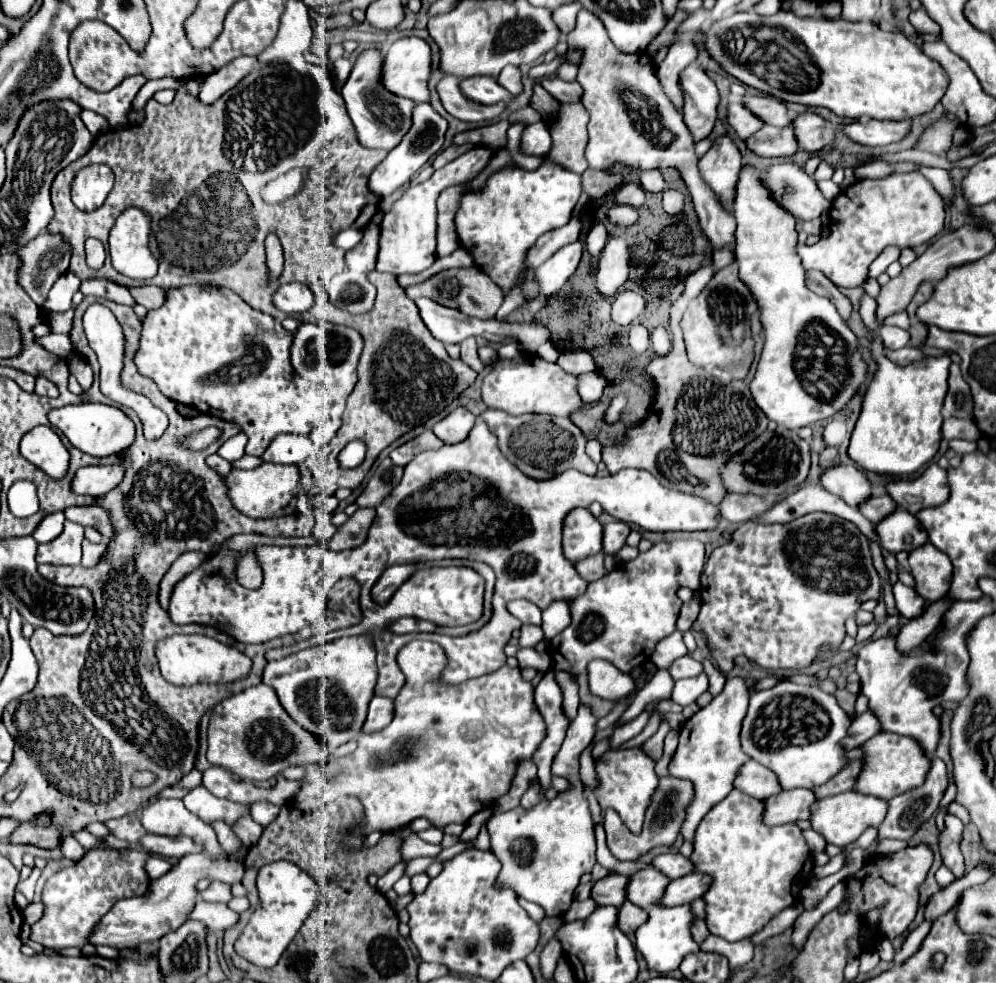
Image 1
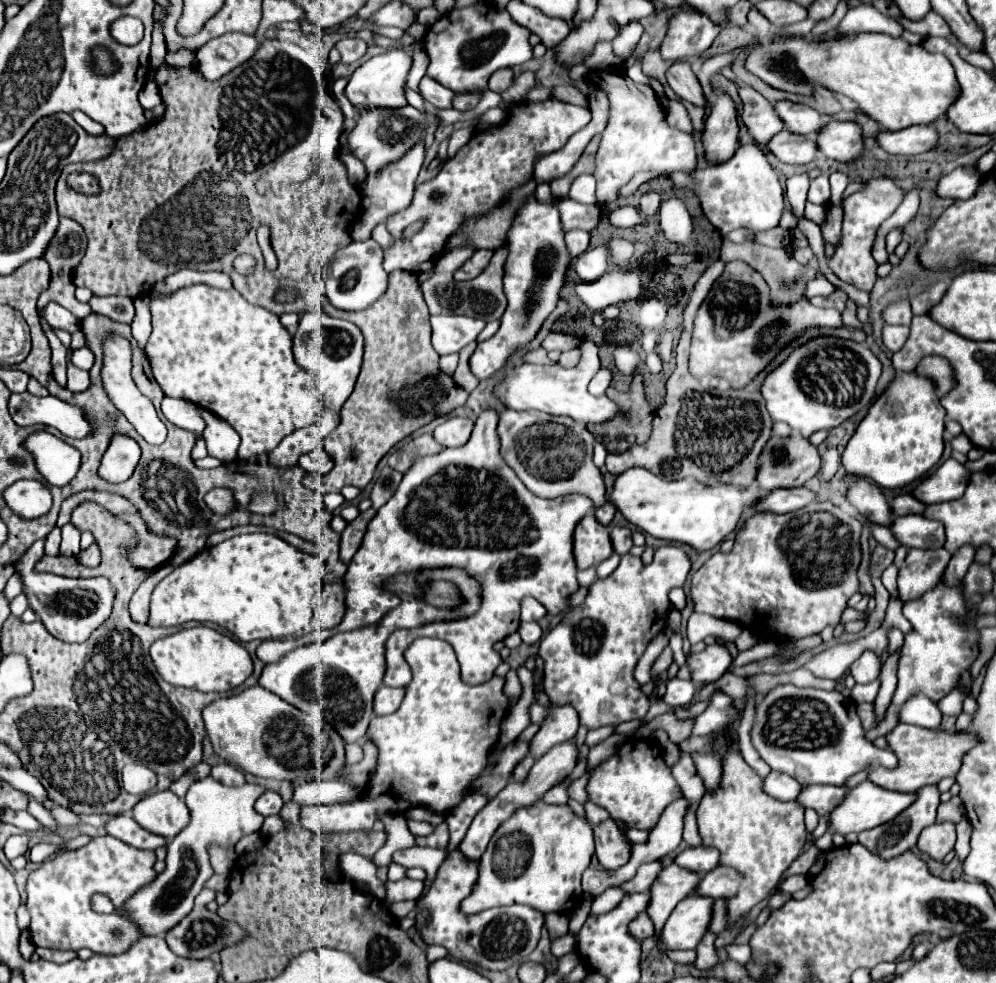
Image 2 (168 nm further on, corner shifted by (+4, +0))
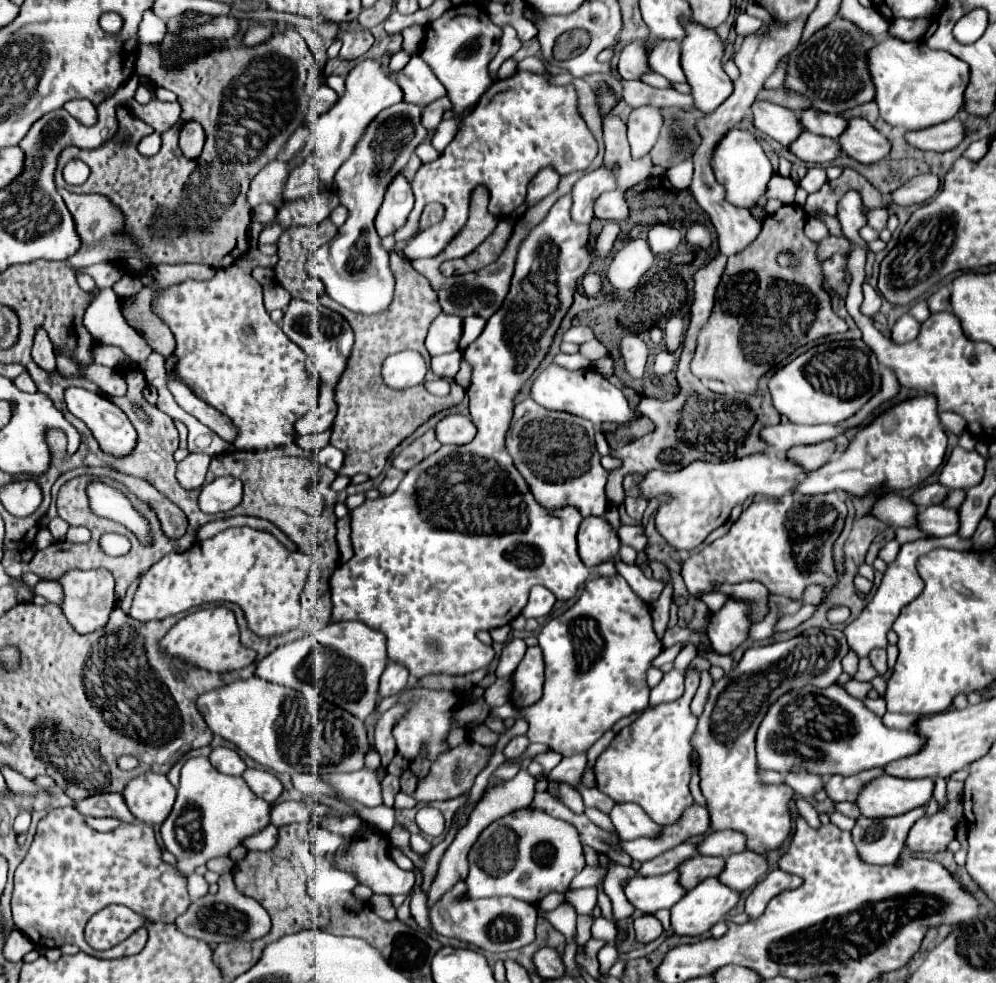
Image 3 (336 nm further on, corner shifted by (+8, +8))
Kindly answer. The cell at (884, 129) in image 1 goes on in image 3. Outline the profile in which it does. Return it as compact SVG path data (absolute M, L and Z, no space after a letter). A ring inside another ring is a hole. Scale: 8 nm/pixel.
M952 118L948 122L942 122L942 124L930 126L930 128L906 132L904 138L914 148L946 152L946 150L952 150L964 138L964 126L960 120Z

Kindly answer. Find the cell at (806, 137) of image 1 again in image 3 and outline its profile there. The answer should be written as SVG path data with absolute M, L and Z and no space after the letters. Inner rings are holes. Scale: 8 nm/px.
M850 118L848 128L838 136L840 150L850 158L872 164L890 152L890 142L864 118Z

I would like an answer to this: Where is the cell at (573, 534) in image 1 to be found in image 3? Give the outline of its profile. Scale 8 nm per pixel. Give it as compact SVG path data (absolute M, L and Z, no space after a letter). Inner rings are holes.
M588 516L582 520L578 530L578 554L588 568L612 560L618 548L620 540L616 530L602 516Z

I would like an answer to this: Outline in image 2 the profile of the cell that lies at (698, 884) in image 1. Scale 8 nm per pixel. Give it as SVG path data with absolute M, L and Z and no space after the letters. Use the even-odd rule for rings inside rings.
M718 866L700 880L696 894L712 898L730 898L738 892L738 882L740 882L738 870L730 866Z

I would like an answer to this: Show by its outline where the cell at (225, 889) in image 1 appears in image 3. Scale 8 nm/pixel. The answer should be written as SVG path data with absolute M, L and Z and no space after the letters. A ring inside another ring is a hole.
M192 874L192 876L188 878L188 892L190 892L190 898L192 898L192 900L206 896L206 894L208 894L208 882L204 880L204 876Z

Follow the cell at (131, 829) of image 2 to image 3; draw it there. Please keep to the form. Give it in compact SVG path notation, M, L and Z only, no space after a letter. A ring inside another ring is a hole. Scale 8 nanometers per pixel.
M96 794L90 798L84 798L76 802L76 810L82 816L94 816L94 818L116 818L124 824L132 824L136 818L128 810L122 794Z

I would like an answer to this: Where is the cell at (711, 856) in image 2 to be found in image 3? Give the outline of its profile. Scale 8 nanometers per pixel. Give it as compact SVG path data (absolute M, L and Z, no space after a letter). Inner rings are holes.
M724 830L724 832L710 832L702 842L696 844L698 854L704 856L732 856L736 852L742 852L744 846L744 836L740 832L732 832L732 830Z

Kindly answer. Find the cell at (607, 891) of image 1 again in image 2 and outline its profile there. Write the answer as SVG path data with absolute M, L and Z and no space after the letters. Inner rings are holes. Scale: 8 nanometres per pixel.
M660 860L650 862L650 864L644 864L644 866L638 868L638 872L636 872L636 876L632 880L628 880L628 882L622 884L622 888L628 894L632 894L632 892L648 892L650 886L654 884L654 880L658 878L658 874L662 872L662 868L664 866L662 866Z

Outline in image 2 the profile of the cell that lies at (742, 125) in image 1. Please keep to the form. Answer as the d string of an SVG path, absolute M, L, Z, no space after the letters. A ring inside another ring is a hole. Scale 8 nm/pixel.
M740 86L738 94L744 104L742 120L758 144L770 142L780 130L784 130L784 122L774 112L774 104L770 104L762 94L750 86Z

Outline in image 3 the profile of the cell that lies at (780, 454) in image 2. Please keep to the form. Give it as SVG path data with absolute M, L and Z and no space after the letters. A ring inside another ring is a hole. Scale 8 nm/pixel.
M826 440L820 444L804 444L790 448L786 456L790 460L796 460L796 464L800 464L800 468L804 468L806 472L812 472L822 464L826 464L832 458L832 452L834 452L834 442Z

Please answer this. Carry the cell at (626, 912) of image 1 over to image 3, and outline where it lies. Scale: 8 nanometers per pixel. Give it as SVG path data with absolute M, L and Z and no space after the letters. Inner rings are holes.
M640 916L634 920L634 930L636 930L636 940L648 944L662 934L662 924L654 916Z

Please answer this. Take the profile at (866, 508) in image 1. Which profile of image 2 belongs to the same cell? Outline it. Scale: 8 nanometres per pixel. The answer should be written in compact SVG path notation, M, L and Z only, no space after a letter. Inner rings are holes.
M900 494L894 498L892 502L892 510L894 516L904 516L904 514L922 514L926 508L924 502L920 502L918 498L914 498L912 494Z

